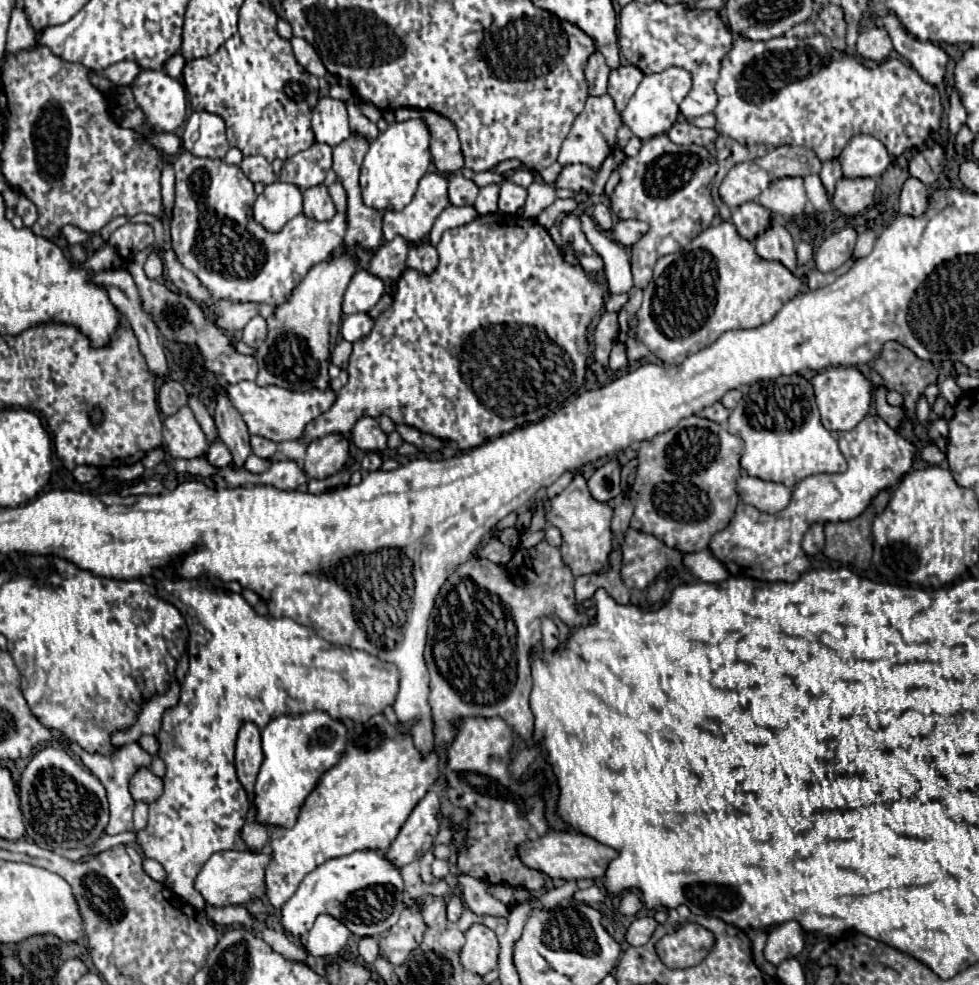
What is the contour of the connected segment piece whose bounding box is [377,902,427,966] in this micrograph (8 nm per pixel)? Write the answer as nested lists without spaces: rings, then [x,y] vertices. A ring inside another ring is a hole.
[[[415,902],[401,912],[399,922],[393,928],[389,928],[385,936],[377,938],[379,952],[393,966],[403,964],[405,956],[409,956],[409,952],[417,948],[417,944],[421,944],[425,932],[427,932],[427,924],[421,914],[421,904]]]

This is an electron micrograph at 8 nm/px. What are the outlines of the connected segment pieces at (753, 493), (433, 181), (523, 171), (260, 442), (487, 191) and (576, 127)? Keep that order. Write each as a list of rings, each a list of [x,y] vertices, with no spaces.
[[[747,474],[737,480],[737,494],[745,504],[769,514],[783,510],[791,500],[791,490],[787,486],[777,482],[765,482]]]
[[[425,174],[419,182],[419,188],[411,200],[411,204],[407,204],[401,212],[385,212],[383,214],[383,238],[385,240],[393,240],[395,236],[403,236],[409,244],[421,244],[427,240],[433,222],[437,220],[437,216],[451,206],[449,202],[449,180],[443,174]]]
[[[519,168],[519,170],[515,170],[515,172],[509,176],[509,180],[513,180],[515,184],[521,184],[521,186],[527,188],[527,186],[535,180],[535,176],[533,176],[533,172],[527,170],[527,168]]]
[[[251,436],[251,448],[253,448],[253,454],[259,456],[259,458],[271,458],[277,450],[277,444],[267,440],[267,438],[261,438],[261,436]]]
[[[491,184],[481,188],[477,202],[475,202],[475,210],[483,216],[483,214],[493,214],[497,212],[497,196],[499,196],[499,184]]]
[[[589,96],[587,98],[587,104],[585,104],[585,110],[577,116],[569,136],[565,138],[563,146],[561,146],[561,152],[559,152],[559,162],[563,166],[569,166],[569,164],[587,164],[591,168],[599,168],[603,164],[603,160],[611,154],[611,150],[615,148],[615,136],[617,136],[617,130],[621,126],[621,114],[617,112],[615,104],[613,104],[613,98],[611,96]]]

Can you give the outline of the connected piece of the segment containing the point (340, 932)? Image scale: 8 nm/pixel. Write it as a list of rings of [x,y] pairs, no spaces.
[[[319,916],[309,932],[309,938],[307,938],[307,952],[311,956],[335,956],[339,954],[345,944],[347,944],[347,938],[349,938],[349,930],[345,924],[341,924],[339,920],[331,918],[331,916]]]

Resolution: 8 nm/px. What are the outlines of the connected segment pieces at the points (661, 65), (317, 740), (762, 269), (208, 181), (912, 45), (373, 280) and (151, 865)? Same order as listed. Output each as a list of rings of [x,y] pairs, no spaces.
[[[631,2],[619,12],[619,48],[629,64],[637,66],[645,75],[662,72],[669,66],[681,66],[693,74],[693,88],[679,106],[687,120],[715,110],[717,94],[713,88],[721,60],[731,48],[731,42],[733,36],[717,10],[701,14],[697,10],[687,10],[685,4],[667,6],[663,2]]]
[[[313,710],[299,716],[281,714],[265,726],[261,736],[265,760],[255,784],[253,804],[257,806],[257,820],[291,828],[299,816],[301,804],[319,784],[321,776],[345,754],[347,726],[341,720],[331,718],[327,712]]]
[[[721,222],[703,230],[683,250],[661,256],[661,260],[657,260],[653,278],[643,290],[643,304],[637,312],[637,336],[665,364],[681,364],[689,354],[709,346],[727,330],[757,328],[767,324],[789,300],[797,296],[799,288],[801,280],[795,274],[791,274],[779,262],[761,260],[753,244],[741,238],[731,222]]]
[[[181,152],[175,162],[175,208],[171,220],[171,246],[177,260],[191,270],[203,286],[211,290],[215,298],[229,298],[233,302],[263,302],[263,304],[283,304],[291,290],[305,278],[311,266],[327,260],[341,244],[347,230],[347,216],[335,214],[329,222],[309,220],[303,214],[295,216],[277,234],[267,232],[251,216],[251,206],[257,198],[253,182],[241,172],[239,166],[231,166],[223,160],[197,158],[191,152]]]
[[[875,12],[875,24],[889,32],[895,50],[903,58],[909,60],[909,64],[919,72],[919,76],[925,82],[929,82],[933,86],[939,86],[945,80],[945,74],[947,74],[947,54],[939,46],[935,46],[931,42],[919,42],[917,38],[907,34],[901,28],[899,18],[893,16],[893,14],[883,16],[883,14]]]
[[[363,268],[357,270],[343,298],[343,316],[371,310],[377,304],[377,300],[383,296],[383,292],[385,292],[385,284],[381,278],[371,276]]]
[[[145,858],[145,860],[143,860],[143,868],[145,868],[145,872],[147,872],[153,880],[157,880],[157,882],[161,882],[161,884],[167,884],[165,868],[163,868],[157,860],[149,860],[149,858]]]

